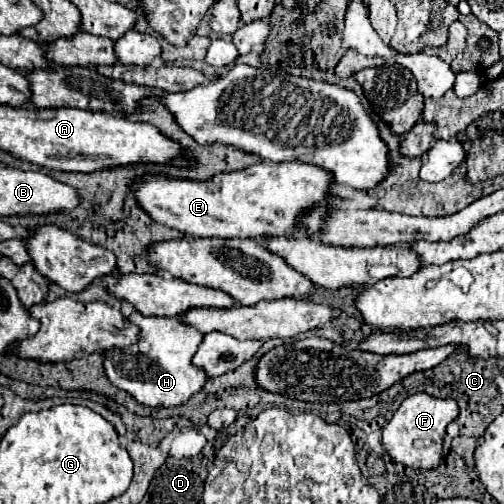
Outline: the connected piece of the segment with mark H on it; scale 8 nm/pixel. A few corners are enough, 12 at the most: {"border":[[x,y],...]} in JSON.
{"border":[[179,317],[129,319],[133,347],[105,353],[109,381],[145,407],[175,407],[209,379],[203,333]]}

